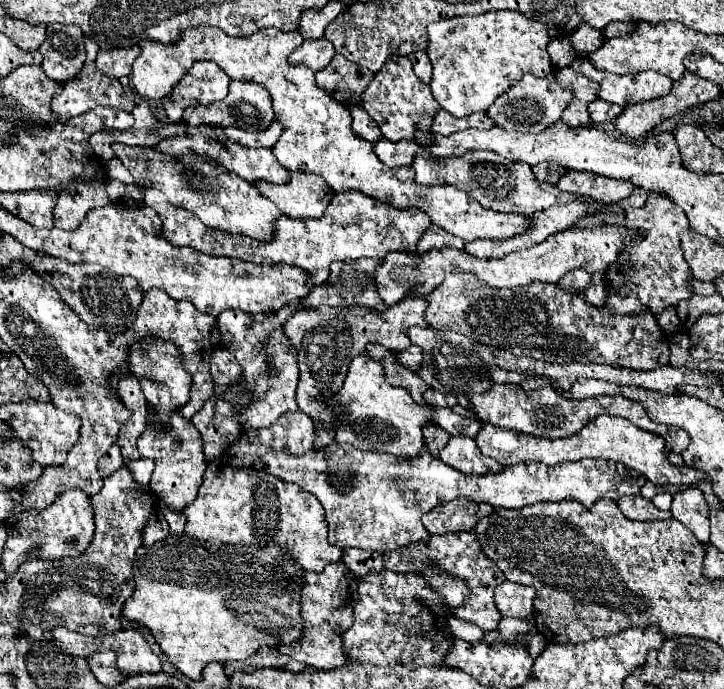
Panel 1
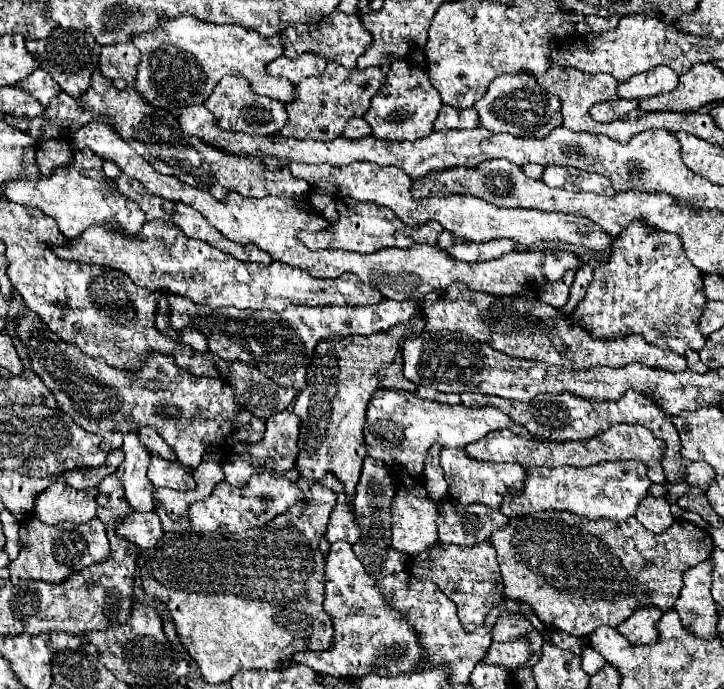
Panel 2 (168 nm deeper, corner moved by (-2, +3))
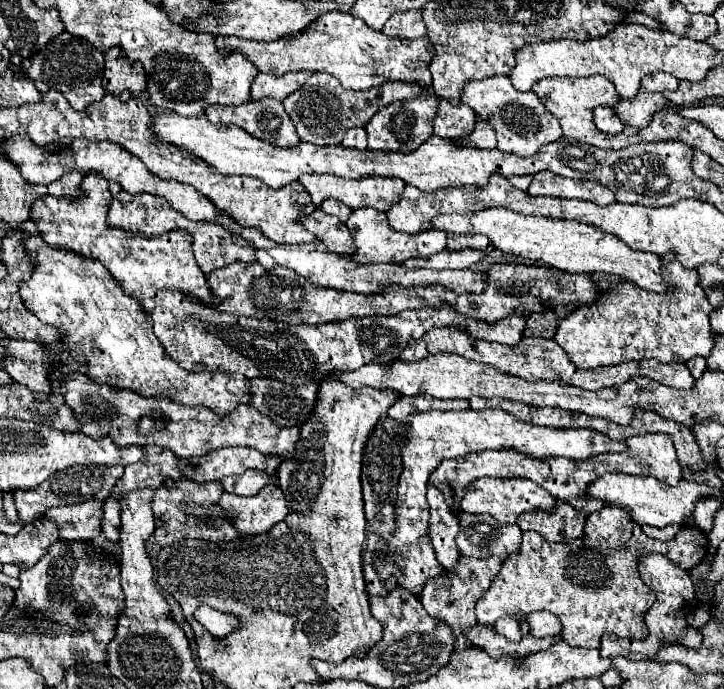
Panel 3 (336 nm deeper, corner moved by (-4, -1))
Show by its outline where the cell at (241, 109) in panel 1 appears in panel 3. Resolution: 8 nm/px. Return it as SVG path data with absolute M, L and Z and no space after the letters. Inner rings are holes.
M254 100L254 102L246 102L246 104L240 104L240 106L222 106L222 104L210 104L206 108L206 116L212 124L236 124L240 128L244 128L246 132L250 132L252 136L260 138L260 140L266 140L270 144L276 144L276 146L296 146L300 140L296 136L296 128L290 120L290 116L284 112L284 106L280 100Z

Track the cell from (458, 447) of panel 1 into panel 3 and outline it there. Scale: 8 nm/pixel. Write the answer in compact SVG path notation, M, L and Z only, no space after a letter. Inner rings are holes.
M478 478L470 488L466 488L466 496L462 496L462 510L472 514L490 514L502 524L514 524L516 516L534 508L544 508L550 512L554 508L554 498L544 490L538 488L532 480L498 480L498 478Z

